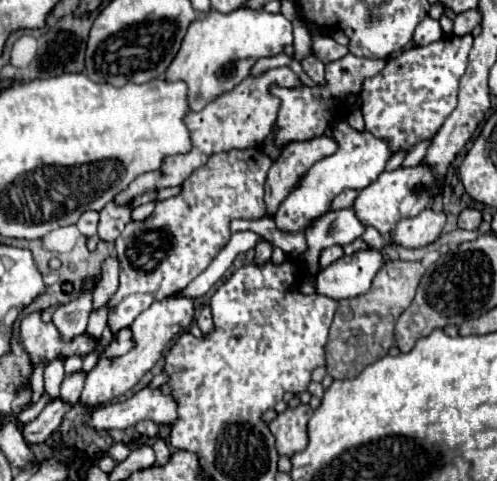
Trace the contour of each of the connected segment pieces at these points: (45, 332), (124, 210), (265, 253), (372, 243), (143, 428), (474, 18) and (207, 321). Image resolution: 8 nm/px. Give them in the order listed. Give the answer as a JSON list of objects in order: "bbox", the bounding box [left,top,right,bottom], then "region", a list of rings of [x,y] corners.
[{"bbox":[21,312,95,364],"region":[[[33,312],[27,318],[23,318],[21,322],[21,340],[23,346],[27,348],[27,352],[31,354],[31,360],[37,364],[39,360],[47,358],[53,360],[57,356],[85,356],[91,348],[95,348],[95,340],[91,340],[87,334],[77,336],[71,342],[63,342],[55,324],[43,324],[41,322],[41,314]]]},{"bbox":[99,202,131,242],"region":[[[109,202],[99,214],[101,214],[101,220],[99,220],[99,236],[103,240],[109,240],[113,242],[125,228],[125,224],[131,220],[131,202],[125,202],[125,204],[117,204],[117,202]]]},{"bbox":[255,240,273,264],"region":[[[259,240],[257,242],[257,246],[255,246],[255,262],[257,264],[265,264],[265,262],[269,262],[271,260],[271,250],[273,250],[273,246],[267,242],[267,240]]]},{"bbox":[361,226,385,248],"region":[[[371,226],[363,232],[361,238],[367,242],[369,248],[383,248],[383,246],[385,246],[385,238],[383,238],[375,228],[371,228]]]},{"bbox":[135,420,159,438],"region":[[[141,420],[141,422],[135,424],[135,428],[137,428],[139,434],[143,434],[147,438],[157,438],[159,436],[159,424],[153,422],[153,420]]]},{"bbox":[453,10,481,36],"region":[[[467,10],[467,12],[461,12],[453,22],[455,22],[453,34],[465,36],[465,34],[471,34],[471,30],[481,22],[481,14],[479,14],[479,10]]]},{"bbox":[197,306,213,332],"region":[[[209,306],[201,308],[201,314],[197,318],[197,326],[201,328],[201,332],[211,332],[213,330],[213,320],[211,320],[211,310]]]}]

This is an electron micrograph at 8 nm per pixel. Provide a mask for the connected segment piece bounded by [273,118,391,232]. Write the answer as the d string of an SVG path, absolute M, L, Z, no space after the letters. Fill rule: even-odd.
M339 118L333 124L333 138L339 144L337 152L327 156L327 158L321 158L319 162L315 162L313 168L301 178L299 188L291 190L289 196L281 202L281 208L273 216L273 220L275 220L279 230L297 232L297 230L307 228L315 218L319 218L325 212L329 212L331 200L341 190L345 190L345 188L363 190L363 188L371 186L379 178L379 174L385 170L387 160L391 158L391 148L389 148L389 144L385 140L375 138L367 130L359 132L359 130L351 128L345 118Z

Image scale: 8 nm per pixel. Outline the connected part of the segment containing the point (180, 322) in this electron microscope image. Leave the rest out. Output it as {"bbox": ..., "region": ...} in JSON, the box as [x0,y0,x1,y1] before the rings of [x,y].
{"bbox":[81,296,193,408],"region":[[[169,296],[169,300],[161,300],[153,304],[149,310],[141,312],[141,316],[137,316],[137,320],[129,326],[129,330],[133,332],[135,346],[123,356],[101,358],[97,362],[97,366],[87,374],[85,388],[81,392],[81,402],[93,408],[103,402],[111,402],[117,396],[123,396],[145,376],[147,370],[153,368],[153,364],[163,356],[163,350],[167,348],[167,344],[175,336],[179,336],[179,332],[189,330],[191,322],[193,322],[193,300],[179,298],[179,296]]]}

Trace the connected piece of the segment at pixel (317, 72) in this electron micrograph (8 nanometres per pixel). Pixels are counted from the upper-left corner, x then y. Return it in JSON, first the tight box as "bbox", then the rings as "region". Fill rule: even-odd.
{"bbox":[303,55,325,85],"region":[[[314,55],[304,59],[303,70],[307,75],[318,85],[324,85],[325,80],[325,65]]]}

